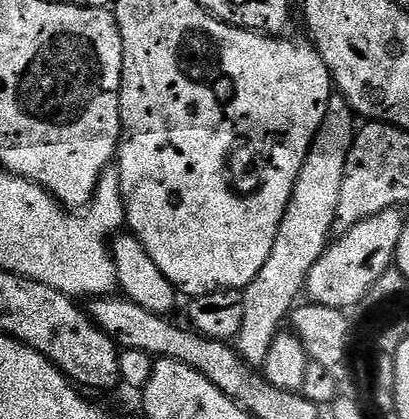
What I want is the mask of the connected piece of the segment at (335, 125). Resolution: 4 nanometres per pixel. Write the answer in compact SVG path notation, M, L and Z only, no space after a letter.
M333 96L326 116L314 136L310 152L302 164L302 172L298 172L298 180L294 184L286 216L282 216L278 236L274 236L274 248L270 248L270 257L266 259L266 264L262 264L262 272L258 272L258 276L254 276L254 280L242 291L244 296L242 328L234 339L234 345L239 354L252 366L263 367L266 356L270 356L270 344L274 344L274 336L278 336L282 327L289 321L294 307L305 293L314 264L318 264L318 260L330 245L334 216L338 212L338 196L342 193L342 176L346 172L346 156L350 156L350 148L356 139L357 129L358 115L353 112L352 105L344 98Z

